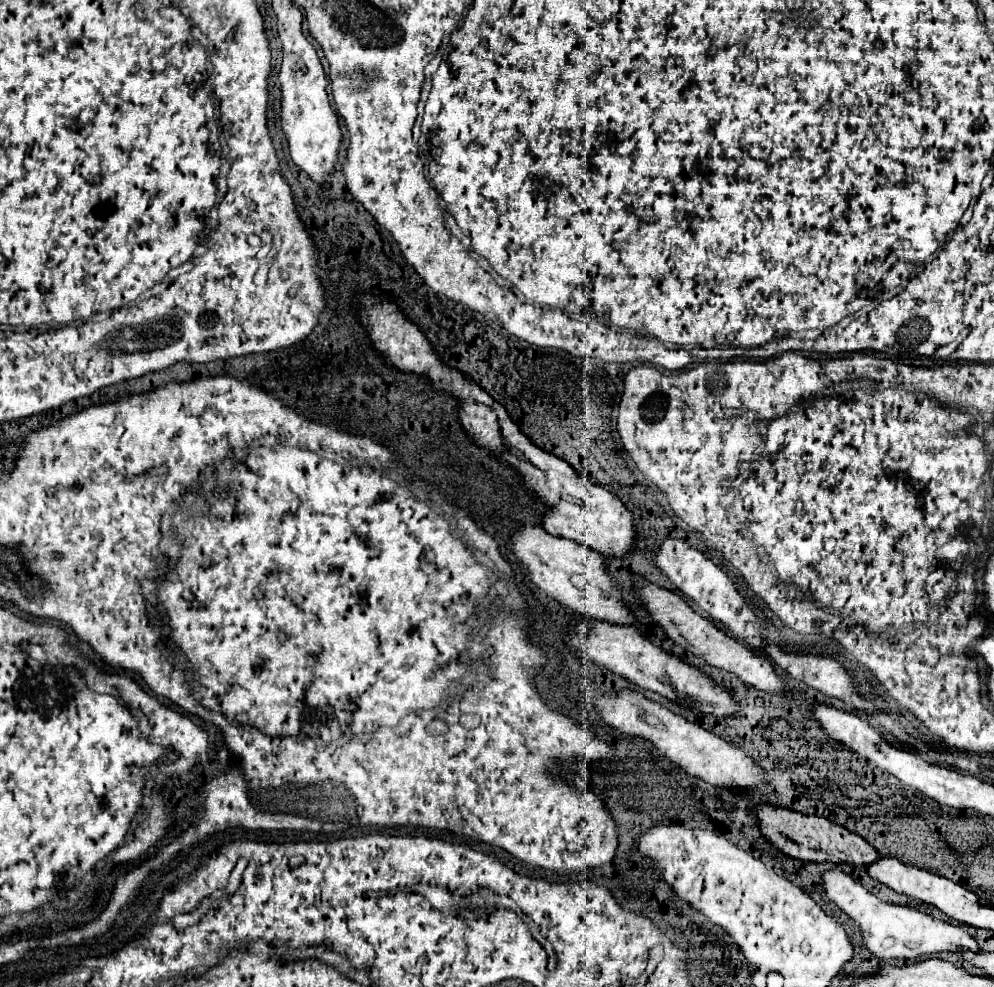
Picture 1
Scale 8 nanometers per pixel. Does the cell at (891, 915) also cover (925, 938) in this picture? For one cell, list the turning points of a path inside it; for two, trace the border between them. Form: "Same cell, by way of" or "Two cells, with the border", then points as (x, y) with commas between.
Same cell, by way of (906, 934)

